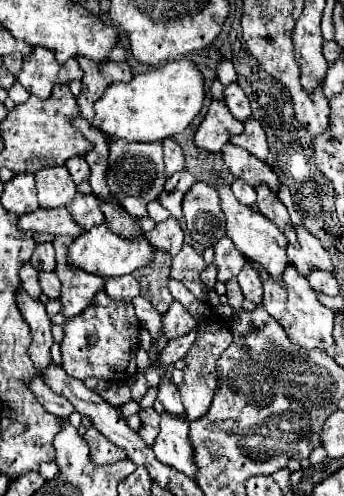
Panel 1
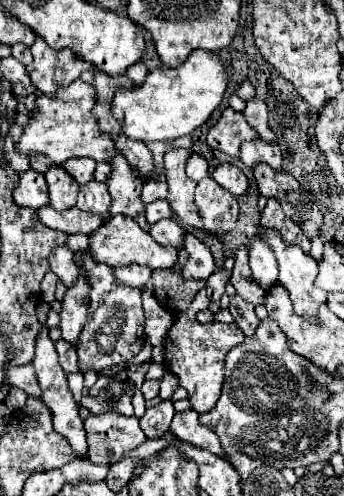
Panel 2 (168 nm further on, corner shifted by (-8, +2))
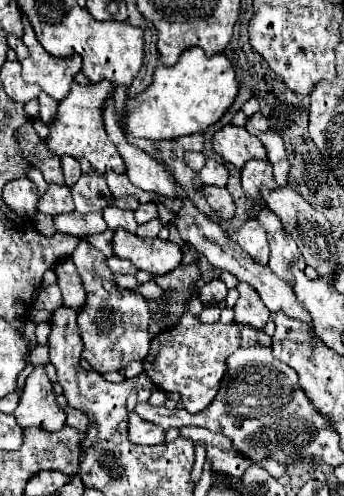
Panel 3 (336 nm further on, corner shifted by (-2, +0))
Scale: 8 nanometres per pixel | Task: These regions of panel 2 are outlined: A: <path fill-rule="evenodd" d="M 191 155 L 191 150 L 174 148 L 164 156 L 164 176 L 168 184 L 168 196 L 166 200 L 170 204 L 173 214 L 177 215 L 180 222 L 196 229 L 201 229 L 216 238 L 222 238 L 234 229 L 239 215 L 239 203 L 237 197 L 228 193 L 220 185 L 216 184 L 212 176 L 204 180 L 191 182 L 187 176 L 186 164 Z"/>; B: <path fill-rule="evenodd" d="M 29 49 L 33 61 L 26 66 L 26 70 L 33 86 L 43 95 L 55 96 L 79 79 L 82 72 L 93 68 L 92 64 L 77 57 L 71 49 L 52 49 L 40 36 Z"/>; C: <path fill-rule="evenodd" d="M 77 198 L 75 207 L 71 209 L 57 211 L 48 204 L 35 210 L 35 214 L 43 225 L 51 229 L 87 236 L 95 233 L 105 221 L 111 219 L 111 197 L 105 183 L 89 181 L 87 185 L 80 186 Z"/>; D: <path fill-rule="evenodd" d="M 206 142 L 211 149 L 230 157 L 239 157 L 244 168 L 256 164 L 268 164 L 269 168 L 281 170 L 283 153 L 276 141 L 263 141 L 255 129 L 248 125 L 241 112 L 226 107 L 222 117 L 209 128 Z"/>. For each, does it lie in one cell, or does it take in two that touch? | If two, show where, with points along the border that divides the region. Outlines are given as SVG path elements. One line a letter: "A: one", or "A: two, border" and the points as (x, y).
A: two, border (196, 184), (193, 200), (198, 216), (203, 224), (202, 229)
B: one
C: two, border (75, 206), (84, 212), (101, 216), (105, 220)
D: two, border (258, 137), (246, 140), (239, 147), (238, 156)

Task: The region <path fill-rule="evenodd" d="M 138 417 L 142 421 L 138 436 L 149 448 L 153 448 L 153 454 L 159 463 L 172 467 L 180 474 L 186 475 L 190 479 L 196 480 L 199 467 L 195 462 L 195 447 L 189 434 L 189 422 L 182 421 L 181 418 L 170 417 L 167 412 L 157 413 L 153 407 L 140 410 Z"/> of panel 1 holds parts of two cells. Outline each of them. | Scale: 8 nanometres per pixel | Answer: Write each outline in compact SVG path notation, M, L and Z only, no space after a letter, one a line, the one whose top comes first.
M153 407L140 410L138 417L142 421L138 436L141 438L141 442L144 442L149 448L153 448L154 440L160 432L160 420L161 414L157 413Z
M163 412L160 432L153 444L153 454L159 463L196 480L199 467L195 462L195 447L189 434L189 422Z

